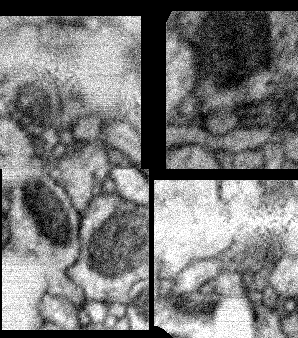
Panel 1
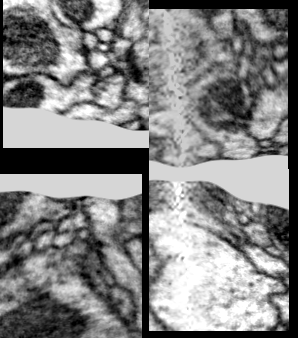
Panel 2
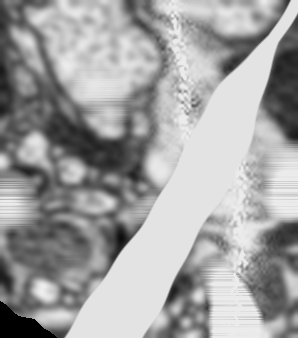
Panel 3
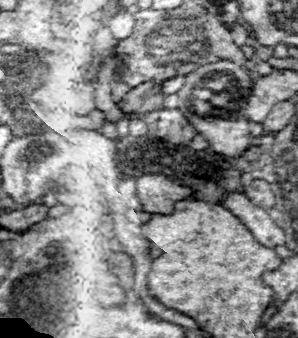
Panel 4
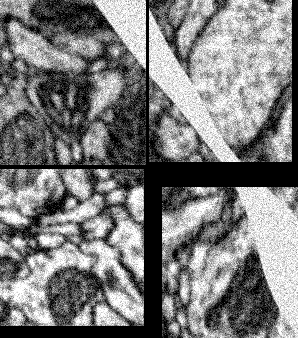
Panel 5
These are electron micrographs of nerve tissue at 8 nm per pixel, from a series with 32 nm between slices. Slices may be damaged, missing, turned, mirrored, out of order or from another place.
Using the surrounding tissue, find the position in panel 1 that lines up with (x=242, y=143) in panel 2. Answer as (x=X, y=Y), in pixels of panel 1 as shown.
(x=296, y=281)

